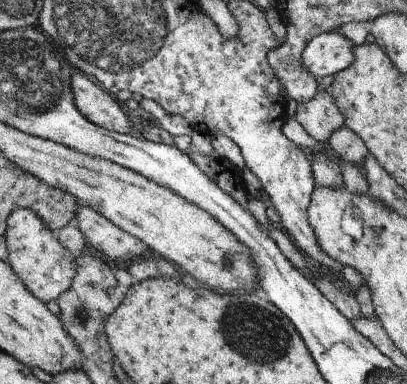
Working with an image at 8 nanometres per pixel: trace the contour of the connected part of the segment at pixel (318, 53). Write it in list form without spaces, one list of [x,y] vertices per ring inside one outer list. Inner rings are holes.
[[[340,31],[315,36],[303,52],[303,65],[320,80],[348,68],[355,59],[353,42]]]

